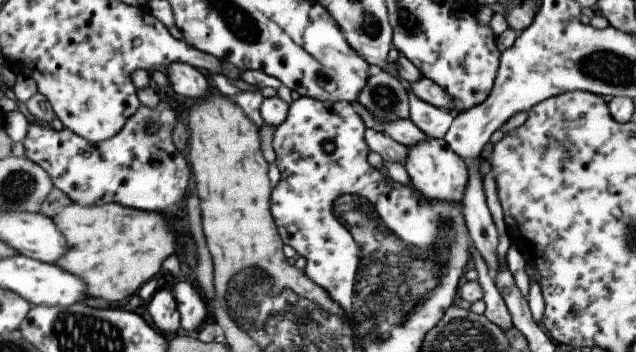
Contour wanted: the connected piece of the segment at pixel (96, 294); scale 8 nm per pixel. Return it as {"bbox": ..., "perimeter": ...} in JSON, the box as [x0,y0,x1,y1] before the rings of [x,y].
{"bbox":[52,203,178,302],"perimeter":[[[72,203],[61,208],[52,220],[67,242],[67,252],[61,258],[57,258],[57,262],[53,262],[53,265],[59,266],[61,270],[73,276],[81,276],[87,282],[89,288],[87,296],[91,298],[105,298],[109,302],[117,302],[137,294],[146,282],[155,278],[155,274],[157,278],[162,278],[159,270],[165,258],[178,254],[177,234],[167,224],[167,220],[157,212],[135,210],[116,203],[92,206]]]}

